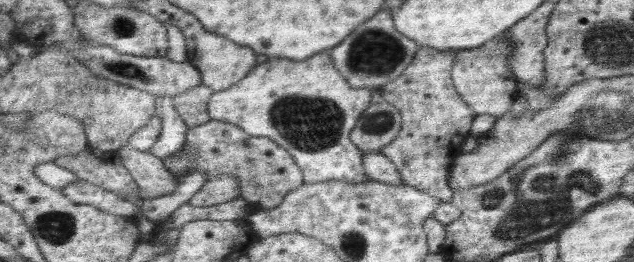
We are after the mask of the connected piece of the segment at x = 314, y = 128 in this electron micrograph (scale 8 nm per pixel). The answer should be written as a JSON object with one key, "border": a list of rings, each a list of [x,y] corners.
{"border":[[[322,51],[302,61],[273,57],[257,63],[239,83],[213,94],[208,112],[215,120],[236,124],[251,136],[269,137],[288,149],[303,170],[306,184],[329,180],[367,183],[370,178],[365,172],[364,152],[349,140],[349,135],[361,113],[372,103],[374,93],[370,87],[353,88],[341,76],[329,51]]]}

